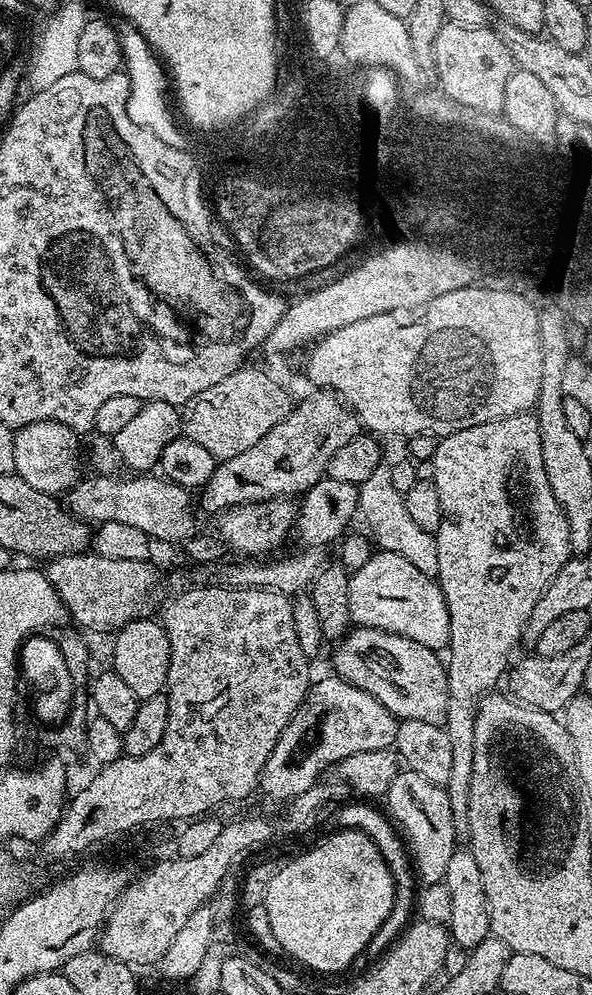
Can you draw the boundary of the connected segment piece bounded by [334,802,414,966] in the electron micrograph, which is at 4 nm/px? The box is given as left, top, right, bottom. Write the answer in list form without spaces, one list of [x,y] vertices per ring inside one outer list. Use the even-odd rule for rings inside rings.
[[[345,802],[336,809],[334,819],[337,820],[339,827],[344,830],[355,830],[357,832],[365,832],[372,839],[374,846],[378,846],[378,850],[382,854],[382,858],[386,858],[386,862],[392,871],[392,877],[396,883],[396,897],[394,898],[394,906],[390,910],[390,914],[386,918],[386,922],[382,922],[382,926],[378,930],[374,930],[374,938],[370,938],[370,942],[366,942],[363,952],[360,954],[359,963],[364,966],[371,965],[380,959],[389,948],[395,944],[401,932],[408,927],[414,916],[414,888],[412,892],[412,880],[414,884],[414,868],[410,863],[410,857],[406,851],[406,845],[402,839],[401,833],[394,827],[391,819],[383,811],[380,812],[376,808],[371,808],[371,803],[360,802],[364,804],[352,804],[353,802]]]

